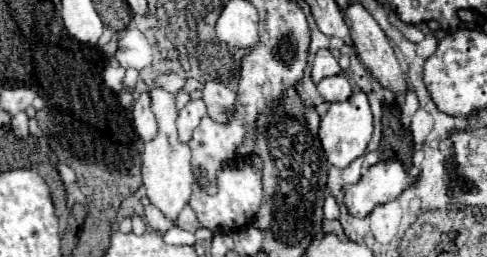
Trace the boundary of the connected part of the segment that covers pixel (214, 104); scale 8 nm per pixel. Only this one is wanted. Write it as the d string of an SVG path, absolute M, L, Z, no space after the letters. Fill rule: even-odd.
M209 81L203 87L203 101L207 105L207 115L211 119L217 119L217 123L225 123L225 119L229 119L229 115L233 113L237 95L225 85Z

